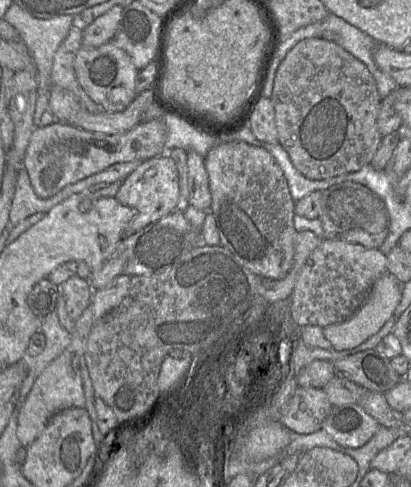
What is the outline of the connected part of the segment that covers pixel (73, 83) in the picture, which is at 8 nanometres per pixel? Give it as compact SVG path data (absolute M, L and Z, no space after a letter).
M72 25L54 54L50 86L71 92L86 111L97 114L104 110L88 96L77 80L74 70L74 60L81 47L82 31Z

